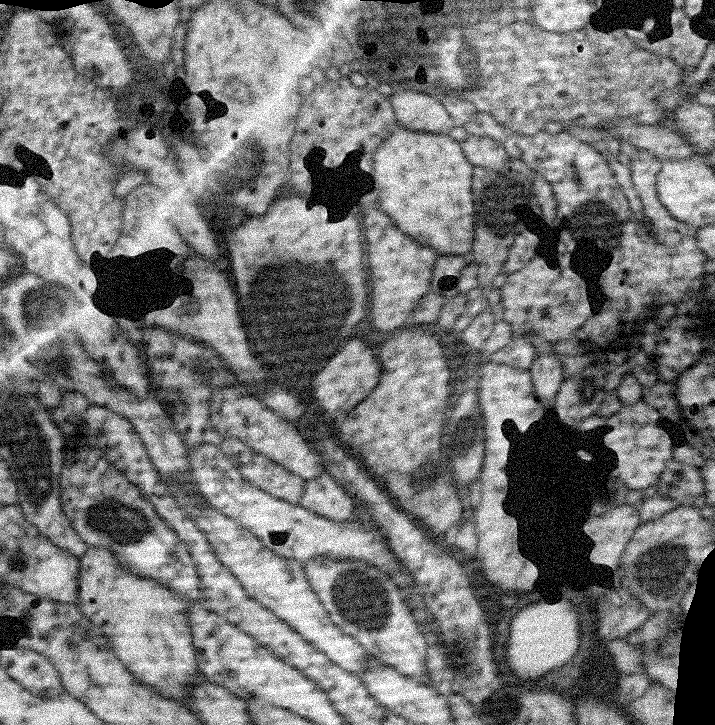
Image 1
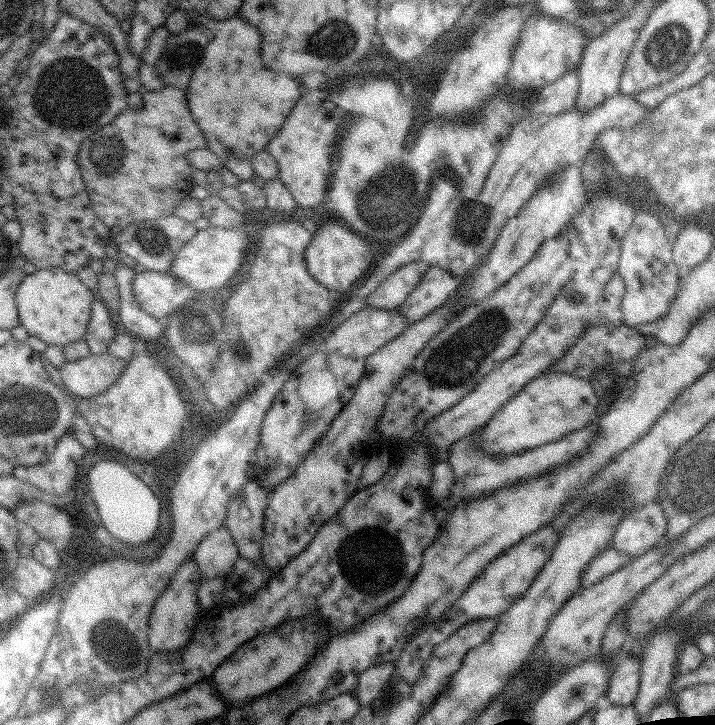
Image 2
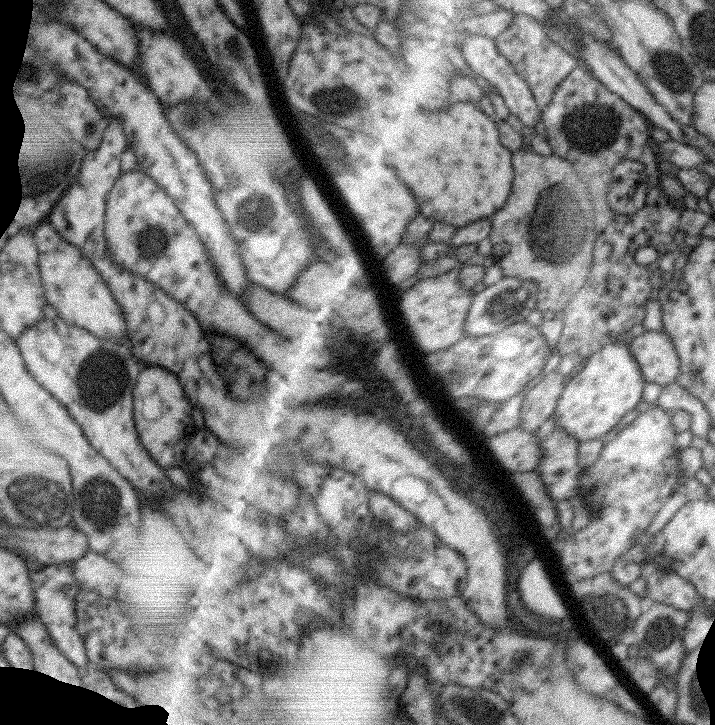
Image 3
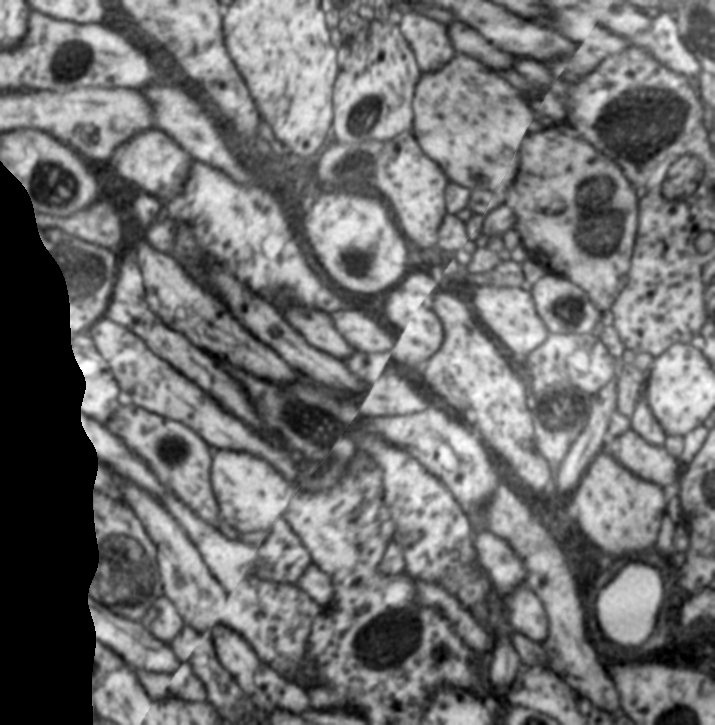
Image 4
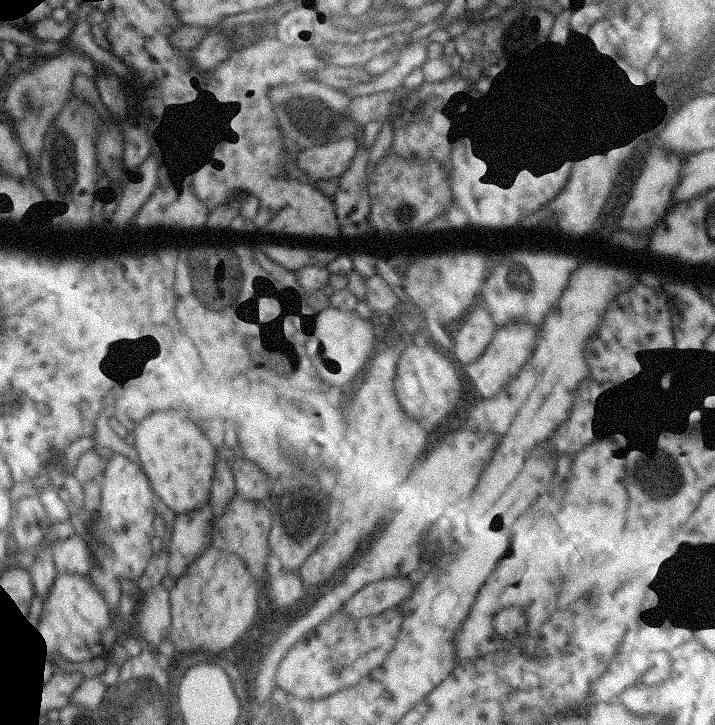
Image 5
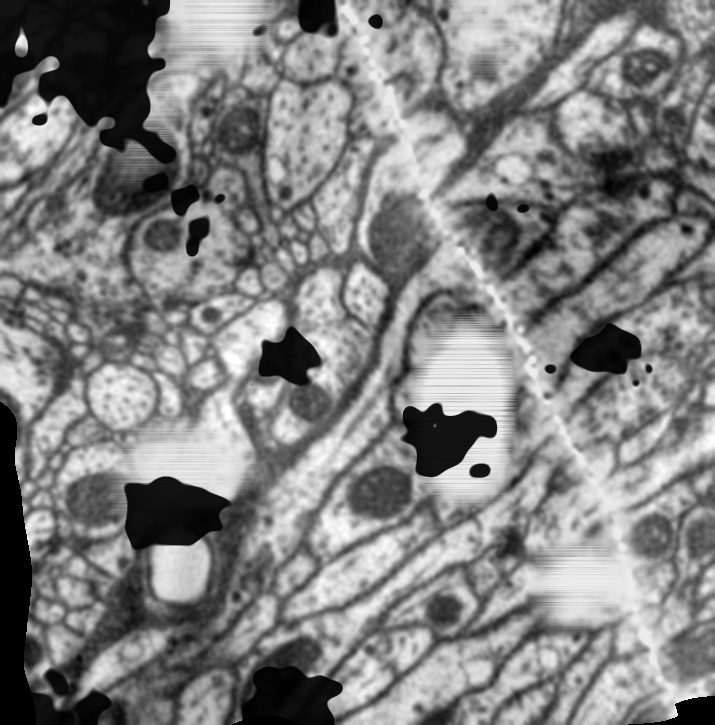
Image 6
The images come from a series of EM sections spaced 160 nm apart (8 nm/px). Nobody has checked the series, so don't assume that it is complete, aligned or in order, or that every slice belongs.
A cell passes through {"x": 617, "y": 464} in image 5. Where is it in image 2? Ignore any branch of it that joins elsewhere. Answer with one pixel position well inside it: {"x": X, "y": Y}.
{"x": 556, "y": 405}

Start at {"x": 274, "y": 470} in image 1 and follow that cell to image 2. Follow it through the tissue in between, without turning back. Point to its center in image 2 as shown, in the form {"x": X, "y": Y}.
{"x": 437, "y": 285}

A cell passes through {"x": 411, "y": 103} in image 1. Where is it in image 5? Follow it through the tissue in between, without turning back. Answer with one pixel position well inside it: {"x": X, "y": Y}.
{"x": 327, "y": 161}

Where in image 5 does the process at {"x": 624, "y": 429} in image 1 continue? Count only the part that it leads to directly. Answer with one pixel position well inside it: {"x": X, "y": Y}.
{"x": 178, "y": 460}

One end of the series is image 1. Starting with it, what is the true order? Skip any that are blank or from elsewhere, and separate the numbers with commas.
1, 6, 2, 4, 3, 5

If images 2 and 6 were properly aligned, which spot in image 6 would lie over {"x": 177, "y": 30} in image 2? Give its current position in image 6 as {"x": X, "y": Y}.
{"x": 251, "y": 90}

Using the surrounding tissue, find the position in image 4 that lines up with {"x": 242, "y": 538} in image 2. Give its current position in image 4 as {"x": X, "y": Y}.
{"x": 524, "y": 606}

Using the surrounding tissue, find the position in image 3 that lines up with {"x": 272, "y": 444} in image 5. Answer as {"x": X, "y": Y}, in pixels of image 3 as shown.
{"x": 488, "y": 388}

